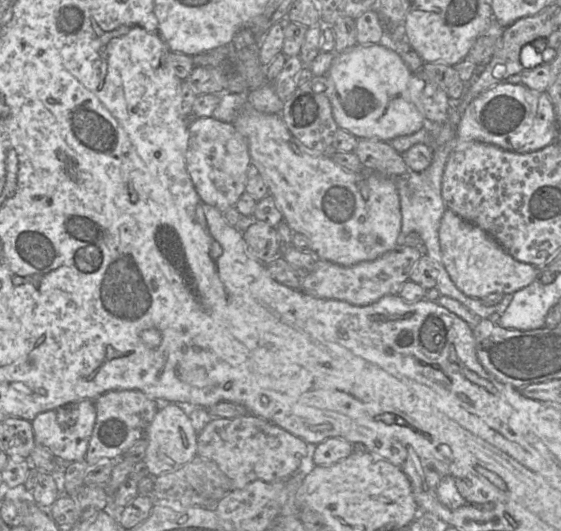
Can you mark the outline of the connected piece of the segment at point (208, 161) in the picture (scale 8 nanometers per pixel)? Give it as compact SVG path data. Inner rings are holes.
M212 117L197 118L188 126L185 167L201 200L221 213L235 207L246 192L247 172L251 164L248 143L232 123Z

